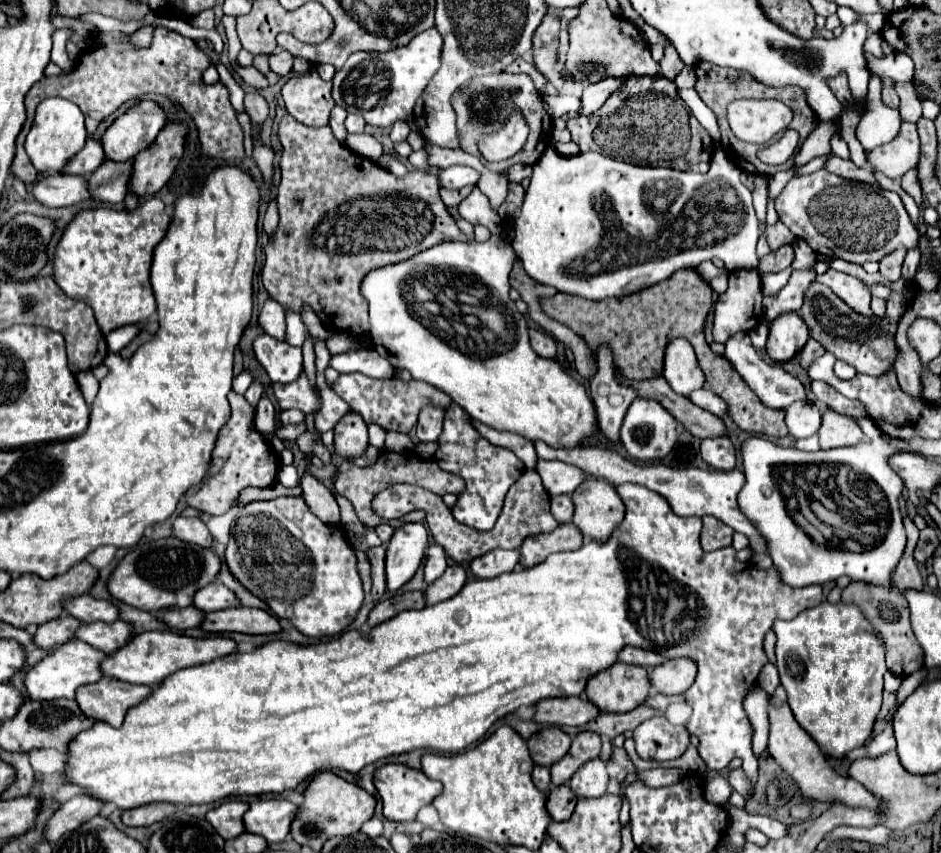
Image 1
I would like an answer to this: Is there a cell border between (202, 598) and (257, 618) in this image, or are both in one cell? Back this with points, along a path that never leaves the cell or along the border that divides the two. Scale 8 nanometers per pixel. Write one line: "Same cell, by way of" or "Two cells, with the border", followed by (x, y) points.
Two cells, with the border (205, 613), (211, 613), (212, 611), (221, 611), (222, 609), (229, 609), (233, 606), (240, 605)

